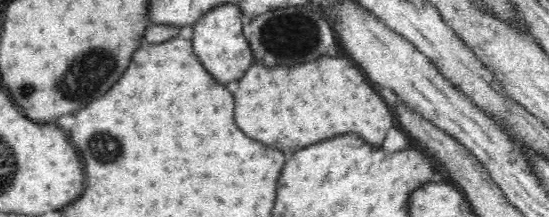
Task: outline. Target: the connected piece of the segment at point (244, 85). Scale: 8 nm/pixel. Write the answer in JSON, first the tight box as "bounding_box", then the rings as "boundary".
{"bounding_box":[236,57,394,151],"boundary":[[[320,57],[310,63],[300,65],[274,65],[268,67],[264,63],[256,63],[246,70],[238,81],[236,97],[236,121],[238,127],[254,139],[262,139],[268,145],[280,145],[282,151],[298,151],[326,137],[334,137],[338,133],[362,133],[366,141],[372,145],[382,145],[388,130],[394,125],[393,106],[384,94],[367,79],[360,65],[352,57]]]}

